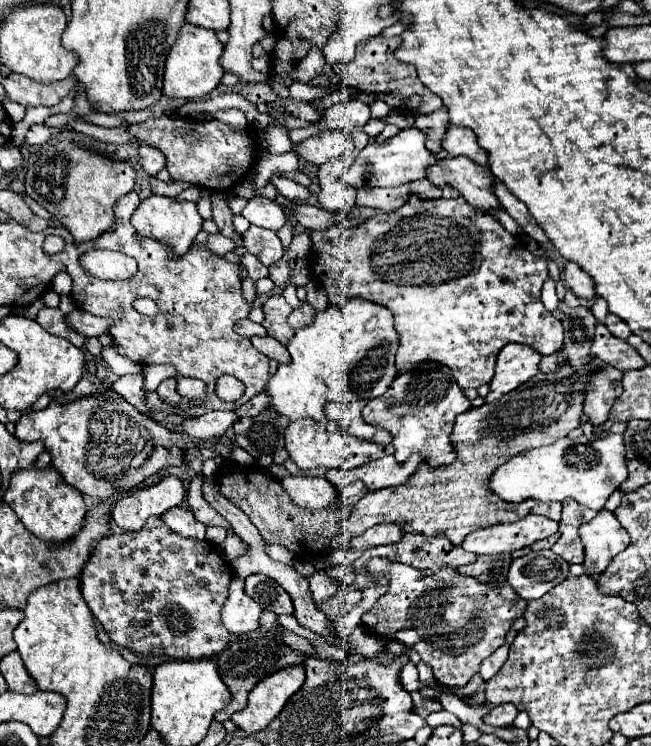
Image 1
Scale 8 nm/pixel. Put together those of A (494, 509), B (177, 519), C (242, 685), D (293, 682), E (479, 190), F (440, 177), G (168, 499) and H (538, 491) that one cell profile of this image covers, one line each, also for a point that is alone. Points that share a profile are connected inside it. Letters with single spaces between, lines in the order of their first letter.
A
B
C
D
E F
G
H

